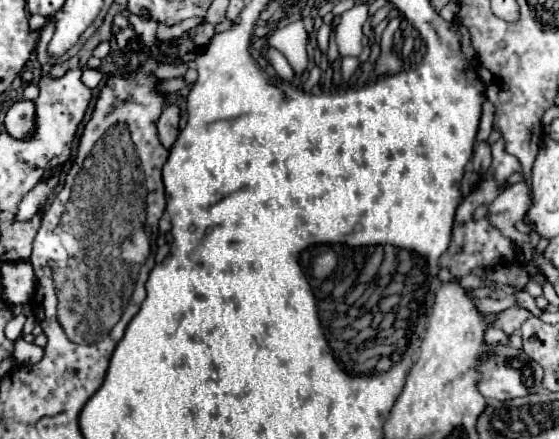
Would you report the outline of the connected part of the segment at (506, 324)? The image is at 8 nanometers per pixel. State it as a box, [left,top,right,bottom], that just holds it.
[493,306,532,336]

